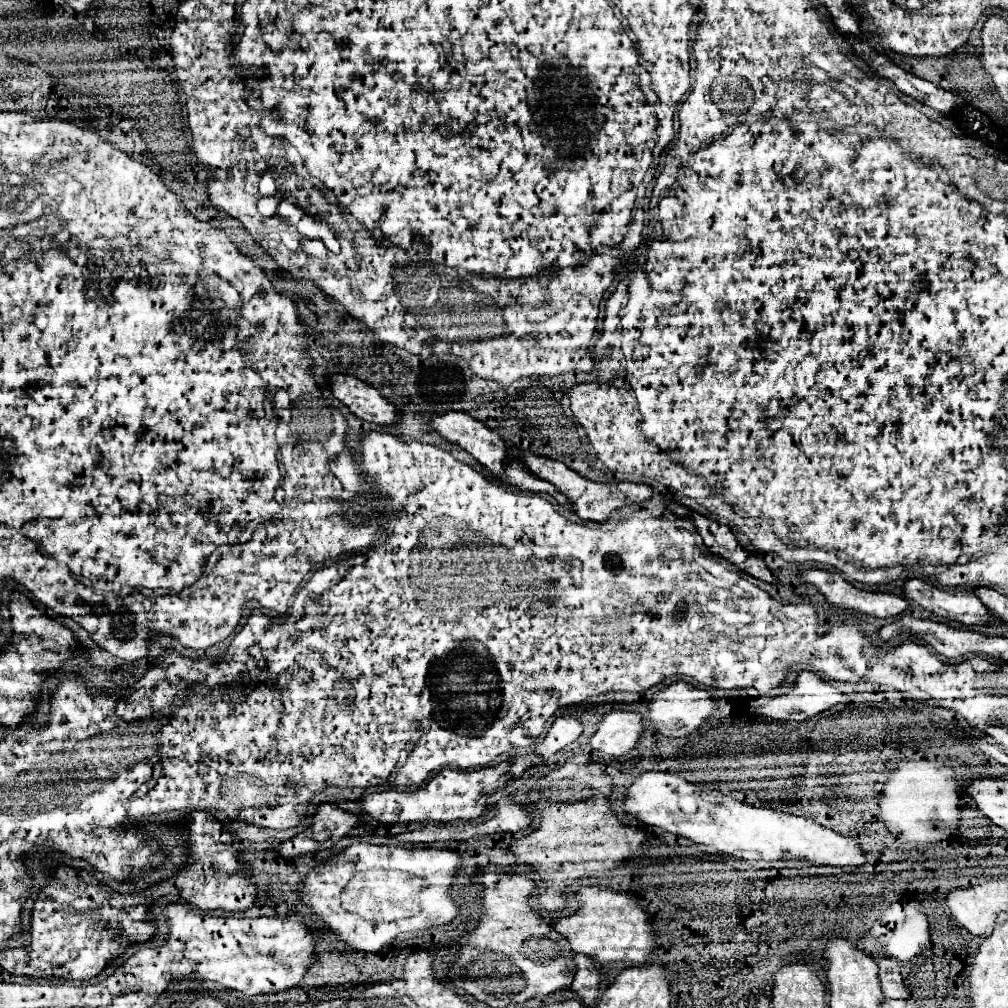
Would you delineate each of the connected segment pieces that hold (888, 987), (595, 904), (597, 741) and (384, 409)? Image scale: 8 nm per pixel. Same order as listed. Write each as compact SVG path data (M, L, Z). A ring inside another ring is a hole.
M878 960L880 966L880 988L884 992L886 998L906 998L906 986L902 982L902 968L898 968L898 964L894 964L894 960Z
M592 886L580 888L580 892L576 892L576 900L580 908L574 914L558 918L552 924L552 928L570 942L570 948L574 952L582 952L600 964L618 960L644 964L652 948L658 946L648 926L648 914L626 894L618 894L610 888Z
M612 708L602 714L598 730L590 736L590 746L608 756L626 756L630 748L636 746L644 728L646 726L636 712Z
M330 376L330 392L358 418L374 424L394 424L398 420L398 410L374 386L354 376Z

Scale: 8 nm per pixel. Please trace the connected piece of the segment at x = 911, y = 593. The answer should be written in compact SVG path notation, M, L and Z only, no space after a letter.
M910 578L902 586L902 598L906 598L910 604L916 604L924 610L930 610L942 618L962 622L966 626L970 624L988 624L988 622L1000 622L990 616L986 606L970 592L958 592L958 594L946 594L938 590L936 586Z

